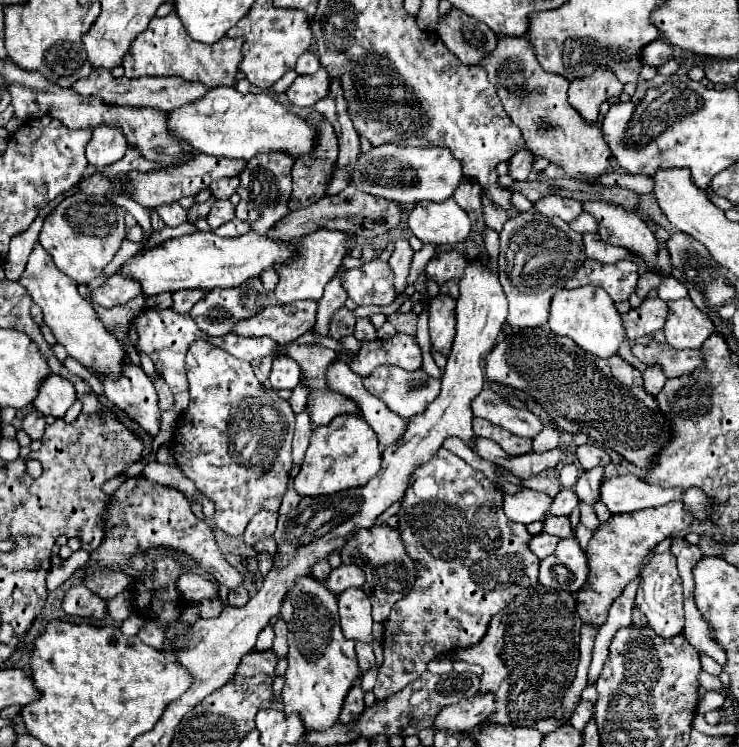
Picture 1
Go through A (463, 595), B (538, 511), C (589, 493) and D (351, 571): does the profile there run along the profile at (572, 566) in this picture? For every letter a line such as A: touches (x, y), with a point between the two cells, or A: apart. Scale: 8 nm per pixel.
A: touches (538, 571)
B: apart
C: apart
D: apart

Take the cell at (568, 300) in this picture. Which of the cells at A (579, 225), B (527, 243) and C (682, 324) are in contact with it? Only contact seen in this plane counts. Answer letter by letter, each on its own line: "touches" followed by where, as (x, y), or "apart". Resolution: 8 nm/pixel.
A: apart
B: touches (550, 303)
C: apart

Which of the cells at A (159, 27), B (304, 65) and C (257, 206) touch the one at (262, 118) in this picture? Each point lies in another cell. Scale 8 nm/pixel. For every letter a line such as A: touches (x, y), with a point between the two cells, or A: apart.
A: touches (222, 85)
B: apart
C: touches (272, 152)

